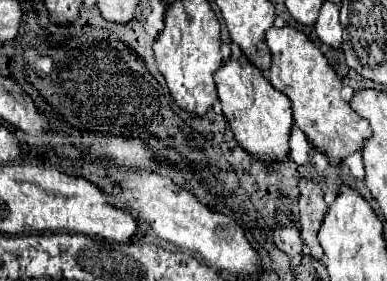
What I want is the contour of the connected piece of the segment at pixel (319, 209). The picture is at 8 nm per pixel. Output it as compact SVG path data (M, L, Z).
M301 177L299 179L299 225L301 225L301 239L309 247L309 253L317 259L323 259L323 249L317 239L317 231L321 227L321 219L327 211L323 191L321 187L309 179Z

